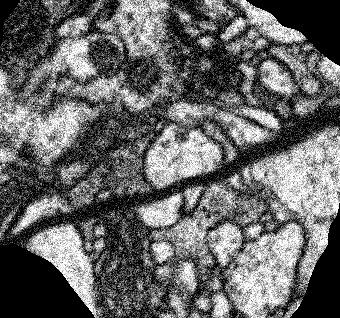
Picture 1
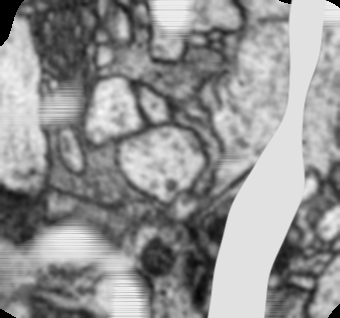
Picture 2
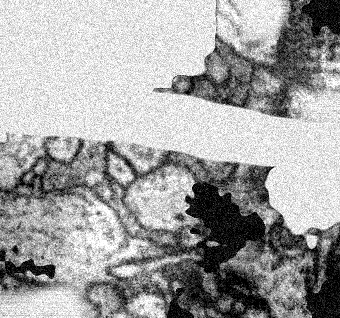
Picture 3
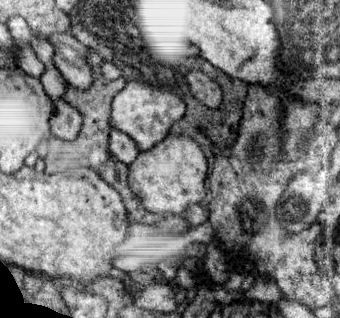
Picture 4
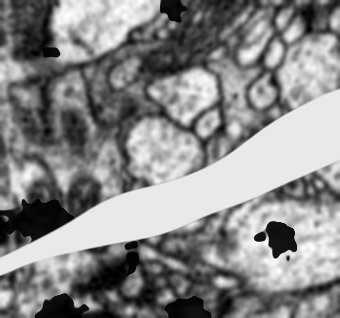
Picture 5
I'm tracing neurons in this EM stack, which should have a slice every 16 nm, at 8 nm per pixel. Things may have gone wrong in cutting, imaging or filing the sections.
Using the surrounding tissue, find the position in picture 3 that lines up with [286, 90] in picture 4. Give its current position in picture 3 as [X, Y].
[292, 77]

